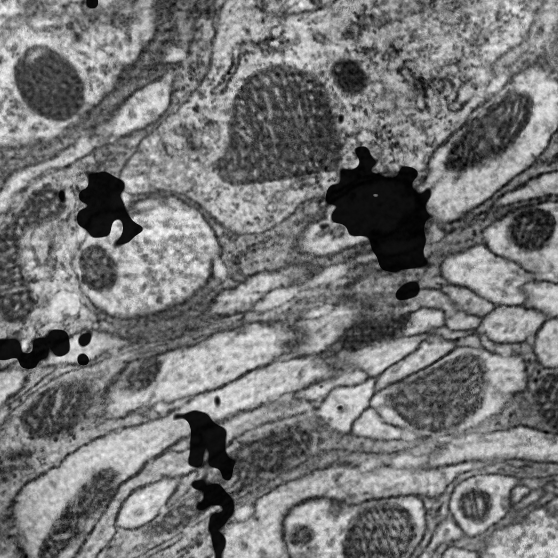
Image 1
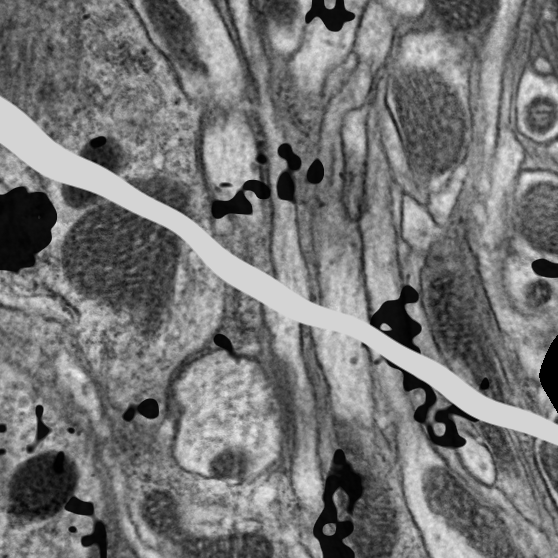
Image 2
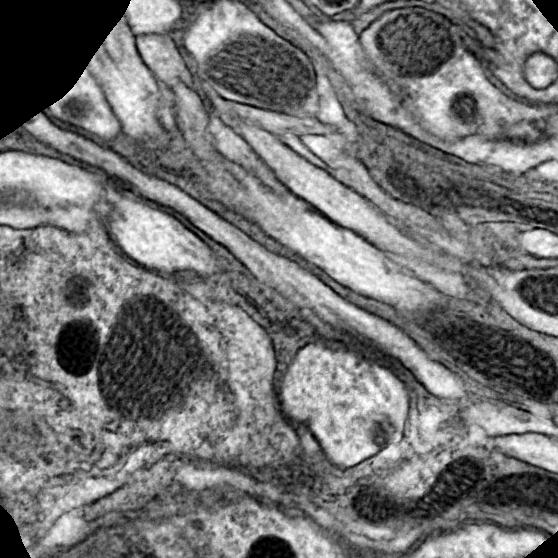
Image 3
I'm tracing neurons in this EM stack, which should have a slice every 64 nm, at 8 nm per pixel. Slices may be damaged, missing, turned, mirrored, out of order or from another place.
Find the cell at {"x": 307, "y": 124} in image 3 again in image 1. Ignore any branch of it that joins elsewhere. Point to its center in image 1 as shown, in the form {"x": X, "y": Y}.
{"x": 430, "y": 351}

